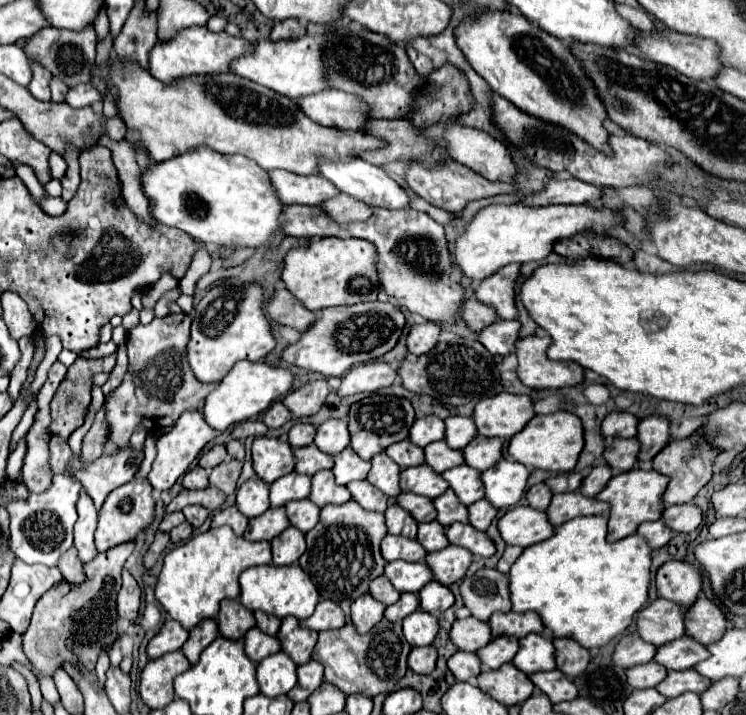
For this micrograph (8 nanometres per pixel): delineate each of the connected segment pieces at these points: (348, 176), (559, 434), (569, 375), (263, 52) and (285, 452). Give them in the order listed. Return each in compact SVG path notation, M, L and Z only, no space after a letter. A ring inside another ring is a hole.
M318 158L318 172L326 180L330 180L340 192L346 192L354 196L356 200L366 202L368 206L382 206L382 208L404 208L408 206L408 194L402 190L382 168L368 164L360 158L352 160L342 160L342 162L332 162L326 158Z
M564 410L546 416L534 416L520 434L512 436L508 444L508 452L516 462L528 468L540 468L548 472L572 472L582 448L584 448L582 422L576 414Z
M526 336L516 342L516 372L522 384L534 390L580 384L584 380L584 370L574 362L550 360L546 356L546 348L550 346L550 342L550 336Z
M302 36L294 40L278 40L278 42L266 38L254 42L250 54L232 60L230 72L246 80L252 80L260 86L266 86L270 90L276 90L282 96L300 98L304 94L314 94L328 88L328 84L324 82L324 64L320 58L320 50L322 46L310 36Z
M258 436L252 444L254 470L260 480L272 484L284 474L294 470L294 454L286 440Z

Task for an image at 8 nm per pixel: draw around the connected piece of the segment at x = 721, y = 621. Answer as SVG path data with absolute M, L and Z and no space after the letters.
M700 596L688 610L686 634L696 638L700 644L708 646L724 636L728 628L728 618L720 606L716 606L706 596Z

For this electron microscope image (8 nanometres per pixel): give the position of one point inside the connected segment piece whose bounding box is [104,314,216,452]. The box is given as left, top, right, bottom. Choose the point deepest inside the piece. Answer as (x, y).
(158, 383)

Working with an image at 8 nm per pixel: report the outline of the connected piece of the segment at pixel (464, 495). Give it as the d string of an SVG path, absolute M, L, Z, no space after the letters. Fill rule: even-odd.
M462 464L462 466L456 466L456 468L442 472L442 476L446 478L446 482L456 492L456 496L460 498L462 504L470 506L476 500L484 498L484 484L482 484L478 470Z

